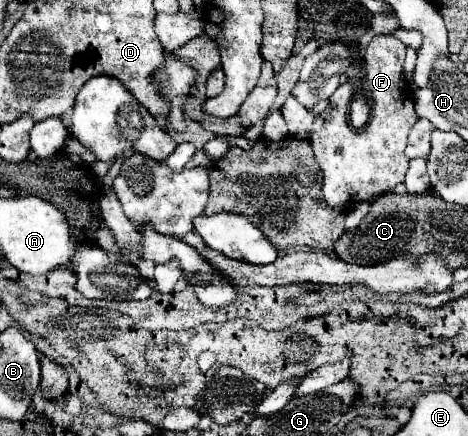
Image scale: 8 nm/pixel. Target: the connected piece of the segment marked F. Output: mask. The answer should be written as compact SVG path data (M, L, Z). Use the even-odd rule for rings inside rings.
M392 35L374 37L366 47L360 77L356 81L342 83L334 91L334 95L328 99L328 107L314 119L312 133L310 133L310 145L314 149L314 157L324 177L322 181L324 201L330 207L346 207L358 201L366 201L370 197L380 197L404 181L404 175L408 169L408 157L404 155L404 147L406 147L406 139L408 139L412 125L418 121L418 115L414 111L414 95L404 79L404 67L402 67L404 57L406 57L406 47L402 41L398 41ZM356 93L362 93L370 101L370 119L360 129L350 125L350 103Z

